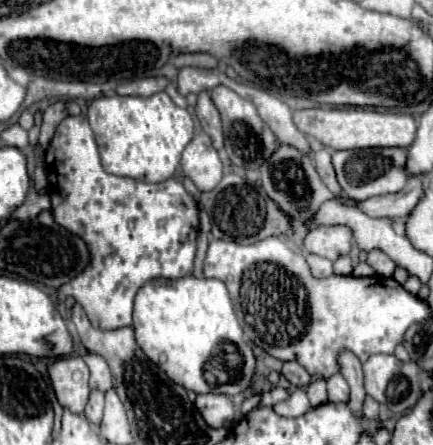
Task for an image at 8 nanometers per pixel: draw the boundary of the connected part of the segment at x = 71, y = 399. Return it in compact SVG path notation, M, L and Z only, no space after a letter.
M78 355L62 357L48 367L48 375L58 403L62 407L68 407L72 413L82 413L90 395L90 373L84 359Z

